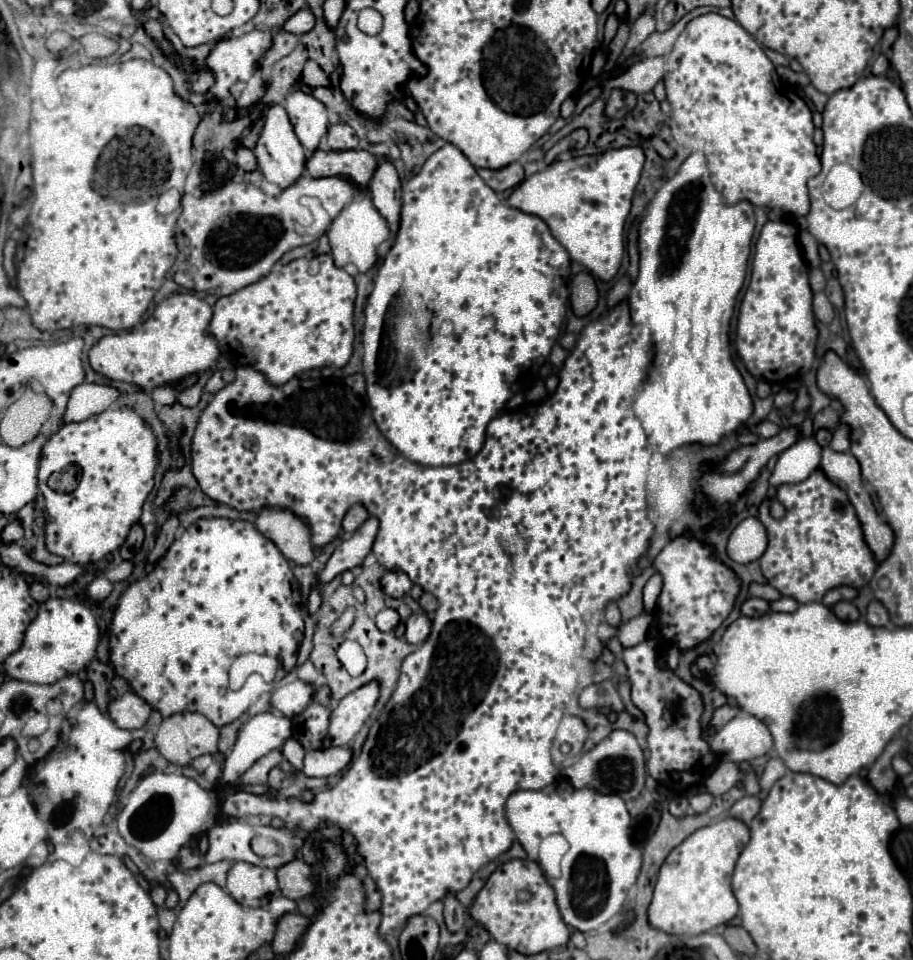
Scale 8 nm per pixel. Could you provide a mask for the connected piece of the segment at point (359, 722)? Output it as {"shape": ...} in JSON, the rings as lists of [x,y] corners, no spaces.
{"shape":[[[370,682],[360,690],[354,690],[346,698],[340,700],[338,708],[330,714],[330,728],[328,736],[332,738],[334,746],[344,746],[352,742],[352,738],[360,732],[364,722],[368,720],[376,700],[378,700],[378,686]]]}

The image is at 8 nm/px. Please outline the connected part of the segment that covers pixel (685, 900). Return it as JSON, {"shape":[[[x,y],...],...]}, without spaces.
{"shape":[[[724,818],[696,830],[664,860],[654,898],[648,906],[650,926],[676,936],[696,936],[720,924],[730,922],[738,914],[738,902],[730,888],[732,870],[740,850],[748,844],[748,828],[736,818]]]}

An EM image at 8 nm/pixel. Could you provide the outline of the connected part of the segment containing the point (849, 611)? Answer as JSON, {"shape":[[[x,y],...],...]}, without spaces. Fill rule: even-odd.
{"shape":[[[838,602],[832,610],[844,622],[856,622],[860,618],[860,612],[858,612],[858,608],[852,602]]]}

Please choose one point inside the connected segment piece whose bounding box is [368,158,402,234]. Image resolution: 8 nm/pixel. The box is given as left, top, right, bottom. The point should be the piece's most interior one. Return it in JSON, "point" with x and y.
{"point":[385,185]}

